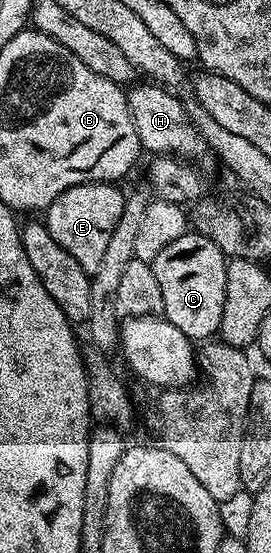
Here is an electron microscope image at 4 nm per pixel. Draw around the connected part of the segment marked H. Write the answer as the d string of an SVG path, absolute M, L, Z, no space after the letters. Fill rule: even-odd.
M147 80L141 82L132 85L126 91L129 112L137 128L140 147L144 151L152 150L150 153L155 156L178 155L184 160L199 160L195 158L208 157L207 141L197 132L197 128L187 121L184 103L182 101L179 103L175 99L178 97L162 85L152 84Z

